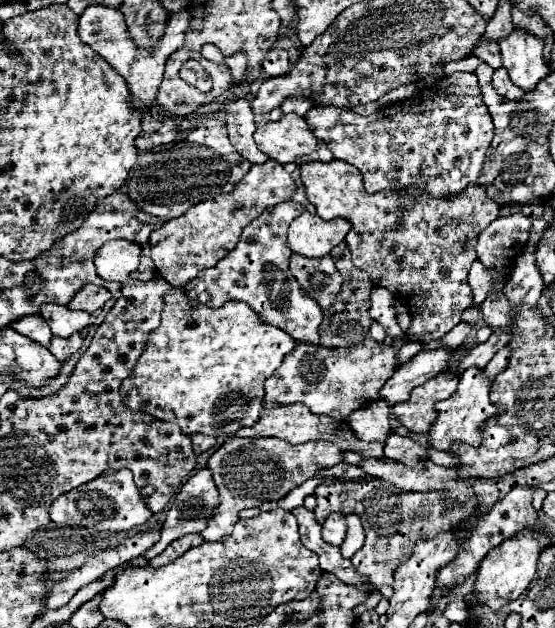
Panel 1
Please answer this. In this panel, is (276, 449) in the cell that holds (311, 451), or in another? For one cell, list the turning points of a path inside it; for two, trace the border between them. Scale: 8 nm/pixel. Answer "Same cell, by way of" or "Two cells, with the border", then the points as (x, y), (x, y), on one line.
Same cell, by way of (294, 460)

